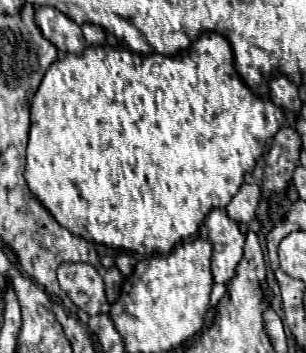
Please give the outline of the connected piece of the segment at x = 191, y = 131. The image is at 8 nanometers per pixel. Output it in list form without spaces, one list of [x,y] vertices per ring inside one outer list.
[[[204,32],[188,50],[174,56],[164,54],[136,54],[124,46],[86,46],[80,56],[66,54],[58,59],[44,74],[42,84],[30,103],[31,126],[26,152],[26,182],[34,196],[52,212],[60,226],[68,232],[82,236],[90,242],[98,242],[110,248],[122,248],[136,254],[168,254],[174,244],[198,232],[200,224],[214,208],[226,208],[226,204],[236,196],[238,188],[244,184],[246,172],[252,172],[256,160],[264,154],[268,140],[284,124],[284,112],[272,100],[254,94],[246,82],[234,70],[234,54],[230,42],[214,32]]]

